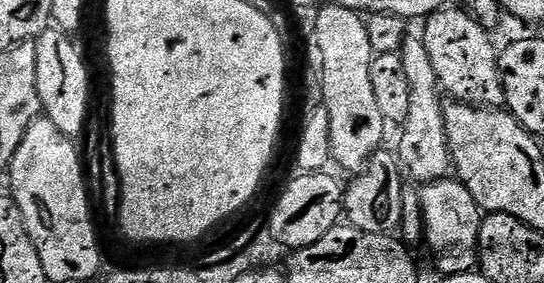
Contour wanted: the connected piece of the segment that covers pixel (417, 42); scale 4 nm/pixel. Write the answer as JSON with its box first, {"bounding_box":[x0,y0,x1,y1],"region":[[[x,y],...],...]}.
{"bounding_box":[399,33,451,184],"region":[[[406,33],[401,41],[400,56],[403,68],[407,72],[407,84],[411,87],[411,109],[407,111],[407,120],[400,127],[401,150],[399,161],[404,173],[410,179],[421,184],[436,182],[444,178],[451,170],[449,141],[445,131],[445,108],[443,91],[439,84],[439,76],[435,76],[435,68],[431,65],[431,55],[427,53],[424,37]]]}

